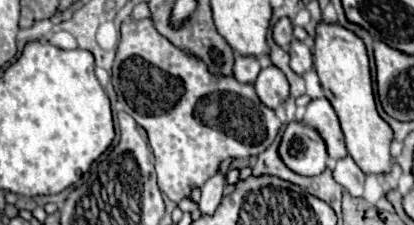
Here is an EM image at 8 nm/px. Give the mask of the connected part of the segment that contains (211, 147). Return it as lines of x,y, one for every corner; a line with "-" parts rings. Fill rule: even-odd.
150,18
126,20
122,24
122,40
112,66
112,86
120,100
120,108
146,130
156,156
158,186
174,202
188,198
194,186
202,186
210,176
214,176
222,160
260,156
280,132
278,116
260,102
254,86
240,84
236,78
210,74
202,60
188,56
170,40
160,36

